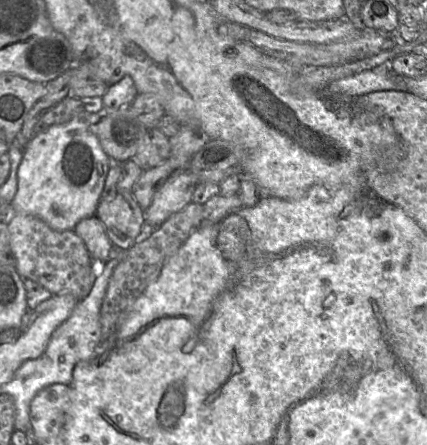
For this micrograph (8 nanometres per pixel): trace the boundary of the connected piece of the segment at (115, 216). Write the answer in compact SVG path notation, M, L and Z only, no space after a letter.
M130 195L101 199L95 216L103 223L114 250L128 250L144 232L144 210Z

